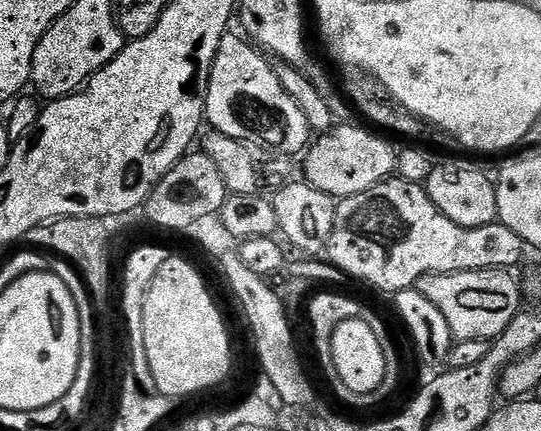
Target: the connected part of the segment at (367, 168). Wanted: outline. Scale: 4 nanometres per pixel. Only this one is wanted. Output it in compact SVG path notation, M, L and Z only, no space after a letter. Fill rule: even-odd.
M341 123L333 130L321 133L305 153L303 179L318 191L341 200L359 195L391 177L397 169L397 151L380 138L381 135L364 128Z

